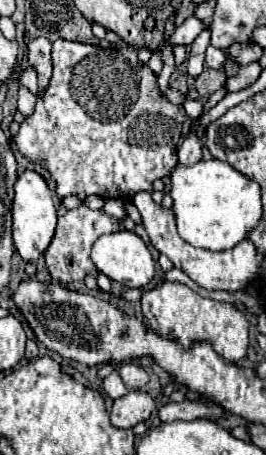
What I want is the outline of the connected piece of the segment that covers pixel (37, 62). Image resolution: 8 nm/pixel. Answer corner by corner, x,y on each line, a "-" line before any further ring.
31,39
27,43
27,57
29,65
37,71
39,77
39,91
45,91
49,85
53,63
51,63
51,43
47,39

